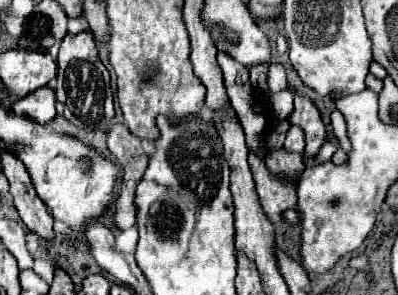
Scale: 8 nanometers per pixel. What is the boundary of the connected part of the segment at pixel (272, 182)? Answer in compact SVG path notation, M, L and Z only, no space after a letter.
M250 153L250 167L254 173L256 191L258 191L266 217L270 217L272 223L280 223L282 219L280 215L286 207L296 209L296 185L294 183L286 185L286 181L278 181L270 177L264 161L258 159L254 153Z

